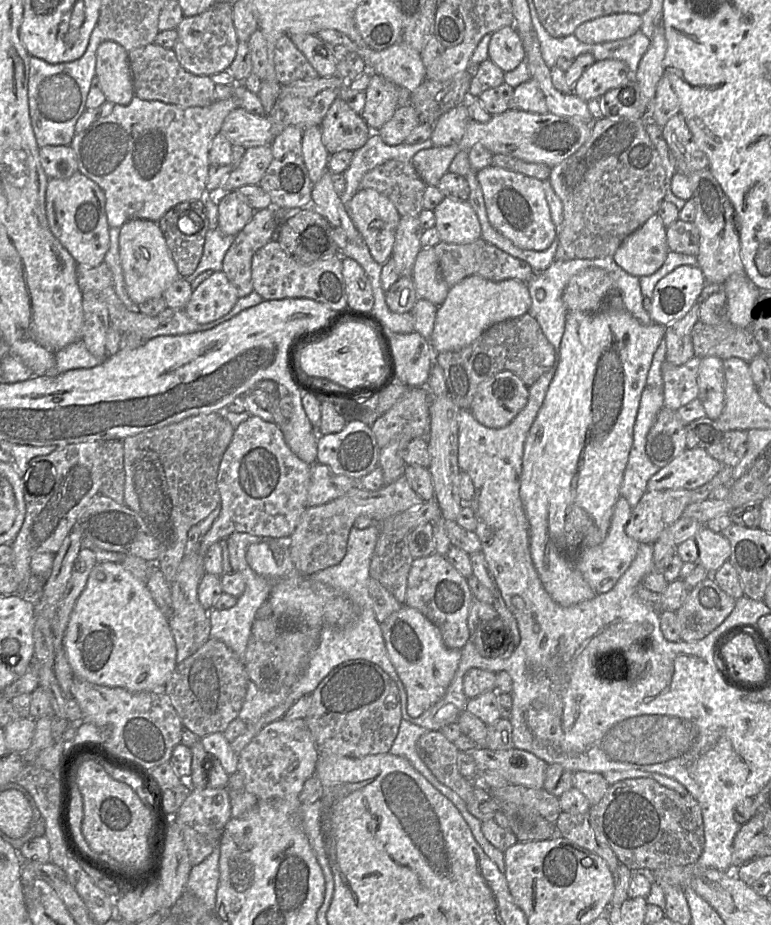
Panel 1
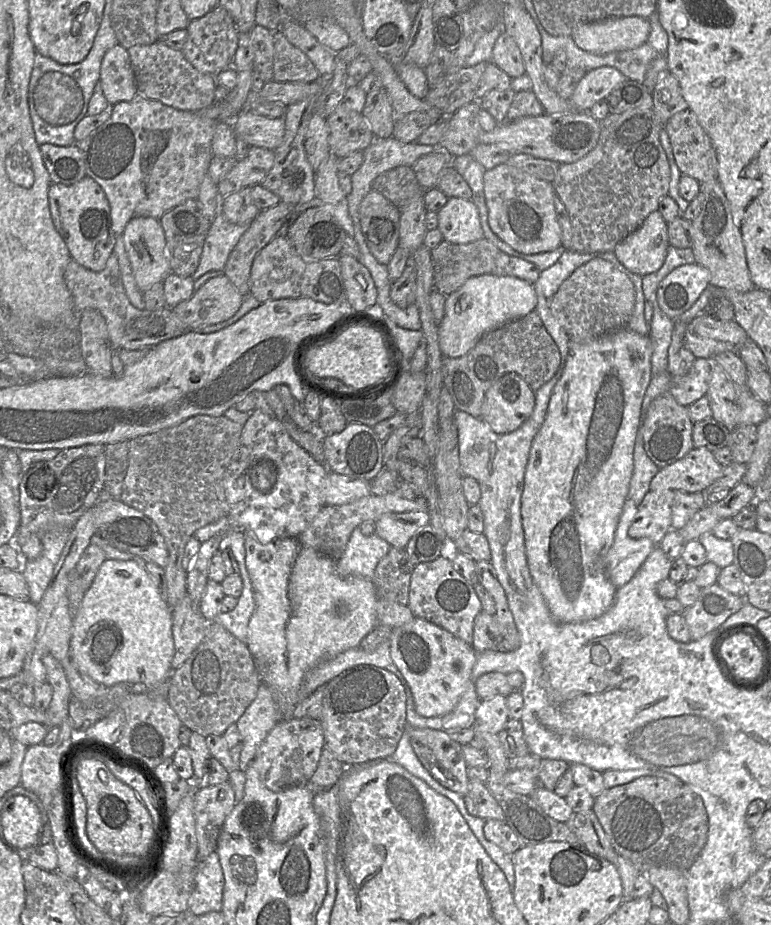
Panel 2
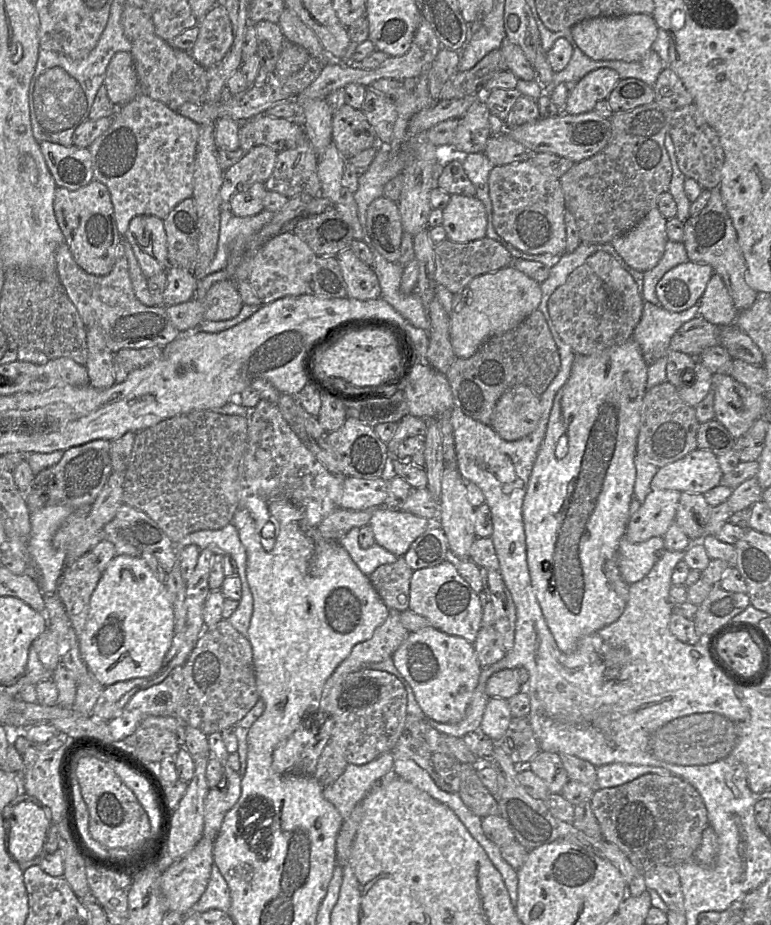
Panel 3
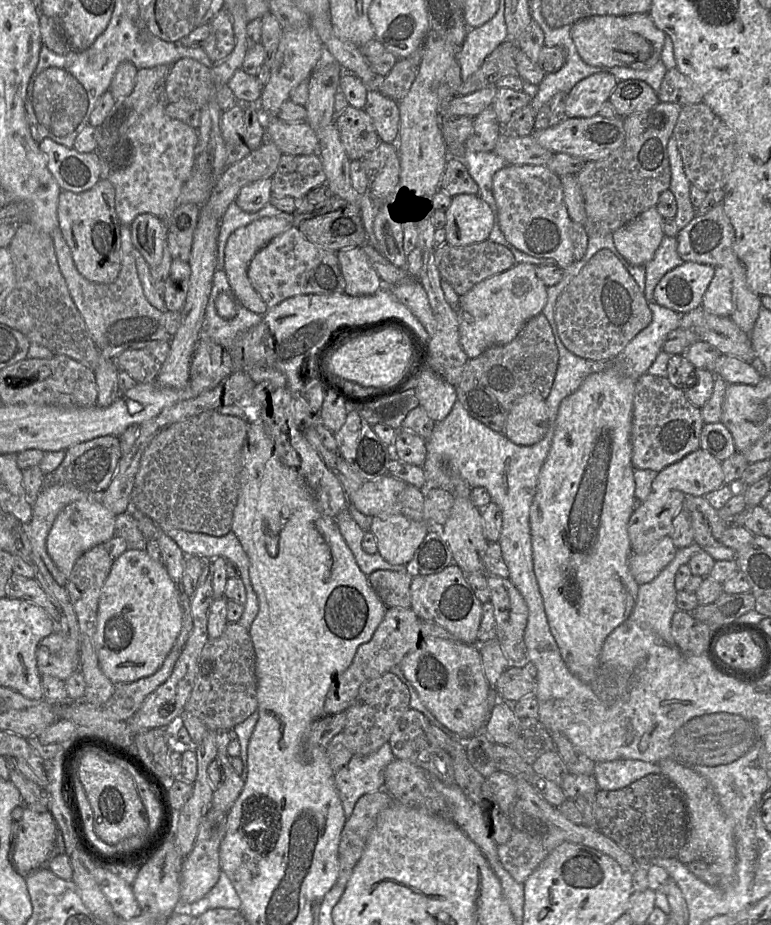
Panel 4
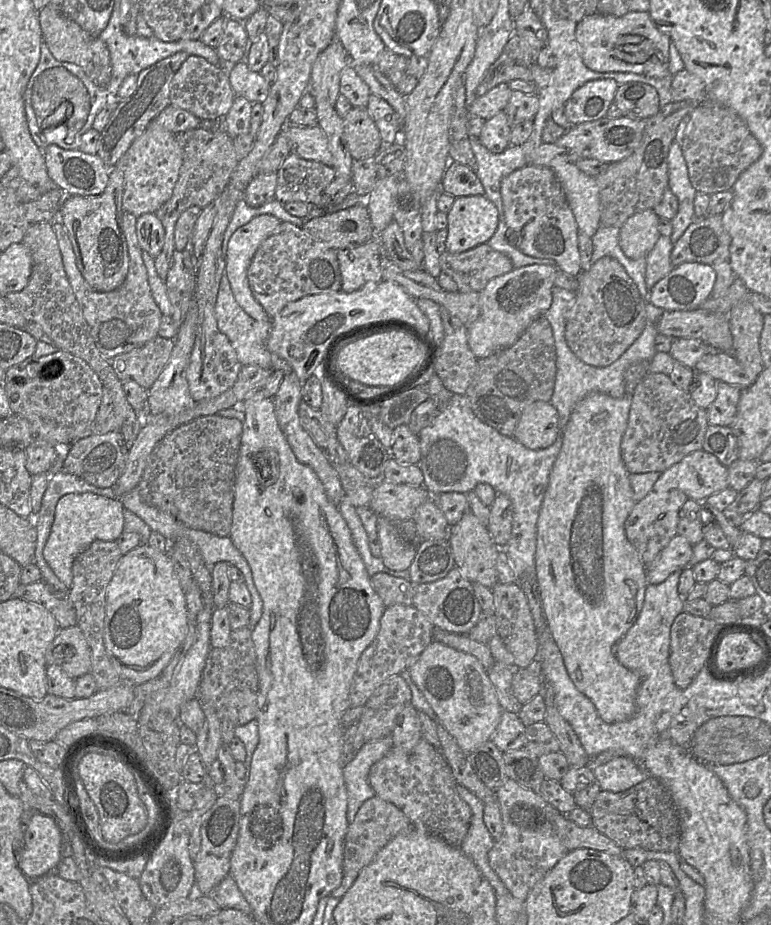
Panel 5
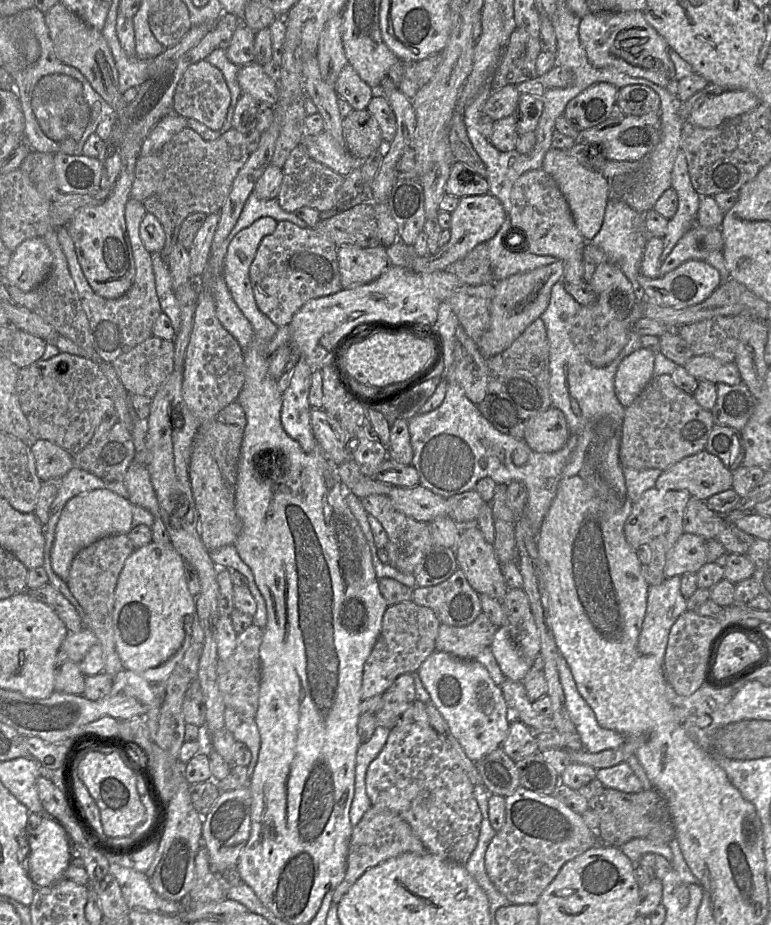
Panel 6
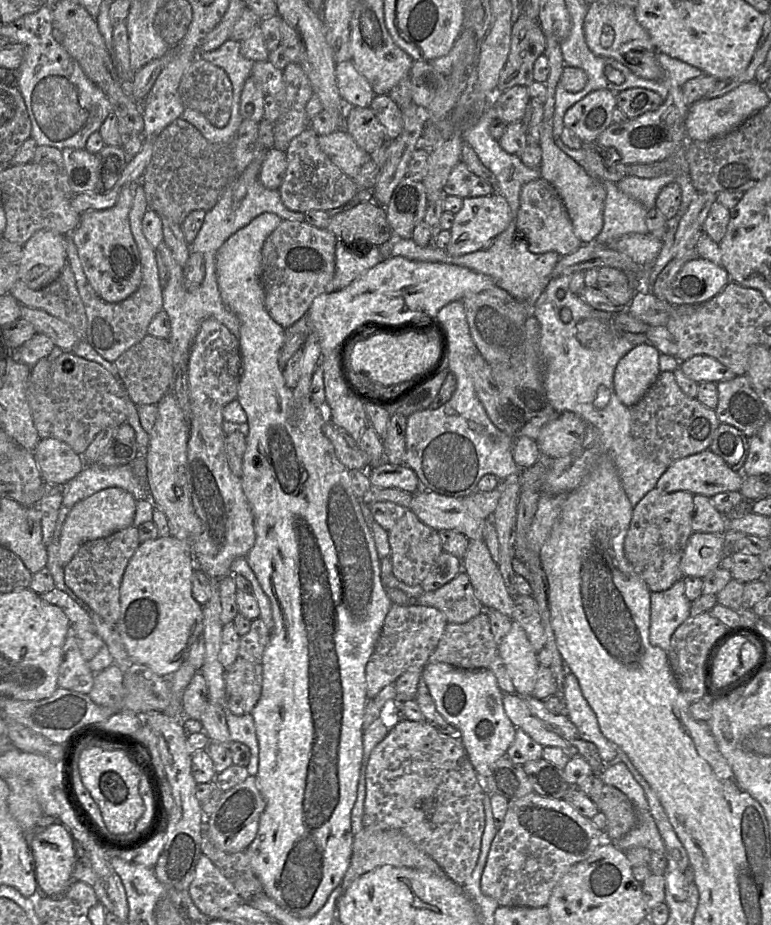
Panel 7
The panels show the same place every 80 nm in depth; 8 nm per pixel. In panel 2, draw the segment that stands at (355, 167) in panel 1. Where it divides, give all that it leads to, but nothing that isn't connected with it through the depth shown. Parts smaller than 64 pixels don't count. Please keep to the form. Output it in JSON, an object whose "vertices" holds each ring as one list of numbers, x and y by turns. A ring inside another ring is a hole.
{"vertices":[[374,135,370,145,363,151,361,167,351,175,352,190,347,195,351,219,359,219,359,206,372,190,372,183,380,174,398,166,412,167,424,155,439,146,421,144,418,141,402,142,393,137,381,138]]}

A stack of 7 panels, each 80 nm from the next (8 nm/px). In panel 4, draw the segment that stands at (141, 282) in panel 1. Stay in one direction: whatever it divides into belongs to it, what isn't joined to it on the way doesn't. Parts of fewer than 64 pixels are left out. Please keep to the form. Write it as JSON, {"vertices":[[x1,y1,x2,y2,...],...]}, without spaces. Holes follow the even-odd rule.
{"vertices":[[142,213,130,224,133,246,151,269,162,260,166,245,166,223,155,215]]}

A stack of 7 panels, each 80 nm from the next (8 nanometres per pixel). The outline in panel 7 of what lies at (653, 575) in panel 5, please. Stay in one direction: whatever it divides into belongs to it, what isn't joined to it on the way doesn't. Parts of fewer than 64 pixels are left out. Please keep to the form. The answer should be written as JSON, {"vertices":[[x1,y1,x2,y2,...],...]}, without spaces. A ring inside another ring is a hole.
{"vertices":[[693,532,680,561,682,576,703,579,718,568,722,559,723,543,723,534]]}

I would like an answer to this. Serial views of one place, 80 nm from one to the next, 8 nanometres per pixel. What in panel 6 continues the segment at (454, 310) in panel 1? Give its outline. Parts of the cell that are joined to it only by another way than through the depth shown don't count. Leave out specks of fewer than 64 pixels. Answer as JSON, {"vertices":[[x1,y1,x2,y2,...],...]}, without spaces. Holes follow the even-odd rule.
{"vertices":[[557,260,553,264,495,282,490,306,490,325,476,343,484,358,491,358,509,348,534,320,540,318,549,304,553,285,563,280,563,269,562,261]]}

